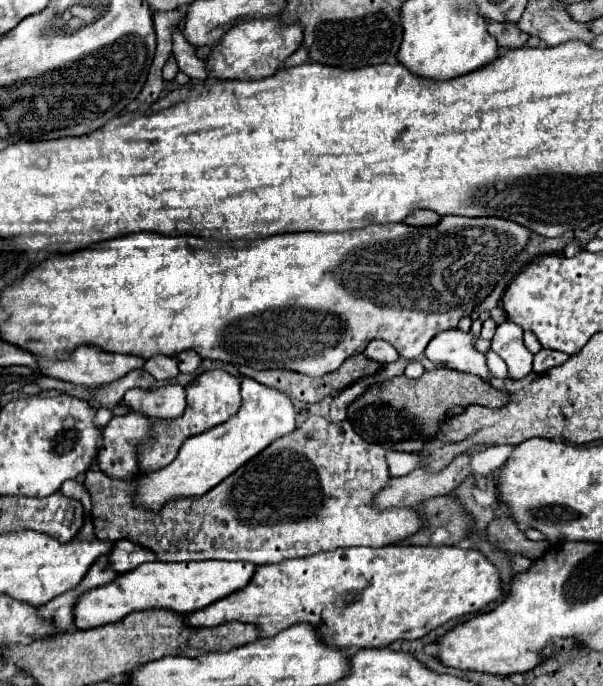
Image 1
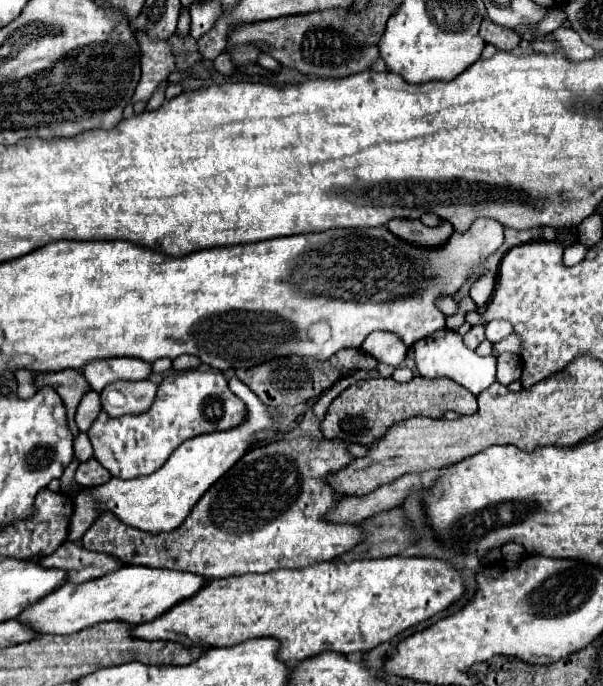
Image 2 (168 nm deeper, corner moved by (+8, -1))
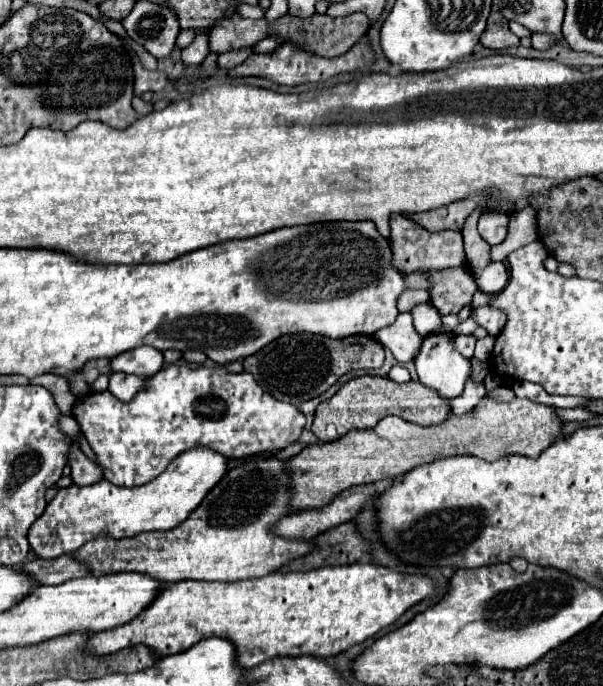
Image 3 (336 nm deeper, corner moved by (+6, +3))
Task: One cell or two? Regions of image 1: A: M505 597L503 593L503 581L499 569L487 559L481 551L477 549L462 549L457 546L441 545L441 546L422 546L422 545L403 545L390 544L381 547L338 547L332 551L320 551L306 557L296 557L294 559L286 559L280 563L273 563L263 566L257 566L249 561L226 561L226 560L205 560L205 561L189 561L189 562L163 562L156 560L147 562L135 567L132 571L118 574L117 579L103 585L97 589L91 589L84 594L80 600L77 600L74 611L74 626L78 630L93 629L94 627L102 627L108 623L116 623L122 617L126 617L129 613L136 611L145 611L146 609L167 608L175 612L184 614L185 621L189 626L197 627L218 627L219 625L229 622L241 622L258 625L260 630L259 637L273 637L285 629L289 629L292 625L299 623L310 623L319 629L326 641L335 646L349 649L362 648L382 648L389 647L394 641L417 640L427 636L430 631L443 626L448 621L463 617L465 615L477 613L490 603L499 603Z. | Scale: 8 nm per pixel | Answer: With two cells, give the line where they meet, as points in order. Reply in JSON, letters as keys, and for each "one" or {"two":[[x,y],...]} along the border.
{"A":{"two":[[257,566],[252,579],[243,588],[231,592],[227,596],[185,616]]}}

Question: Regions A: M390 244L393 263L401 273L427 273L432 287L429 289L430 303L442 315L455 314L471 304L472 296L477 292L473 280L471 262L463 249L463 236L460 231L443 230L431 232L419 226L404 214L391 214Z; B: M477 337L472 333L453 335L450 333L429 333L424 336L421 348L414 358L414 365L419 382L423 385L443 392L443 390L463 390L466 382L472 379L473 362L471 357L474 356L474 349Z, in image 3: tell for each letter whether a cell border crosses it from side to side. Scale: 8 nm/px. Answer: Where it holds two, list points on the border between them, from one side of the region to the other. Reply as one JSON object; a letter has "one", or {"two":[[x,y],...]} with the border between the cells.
{"A":{"two":[[470,268],[463,266],[432,269],[427,273]]},"B":{"two":[[456,335],[454,337],[455,348],[464,356],[470,357]]}}

